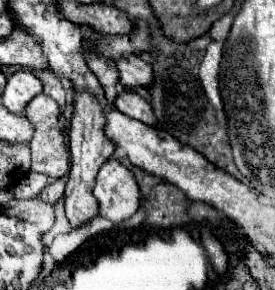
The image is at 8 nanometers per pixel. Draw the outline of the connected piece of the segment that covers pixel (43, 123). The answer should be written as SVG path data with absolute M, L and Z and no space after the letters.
M40 93L30 101L24 115L34 127L34 137L28 143L32 151L30 171L54 179L64 177L70 169L70 163L64 149L64 131L58 125L60 109L56 101Z

